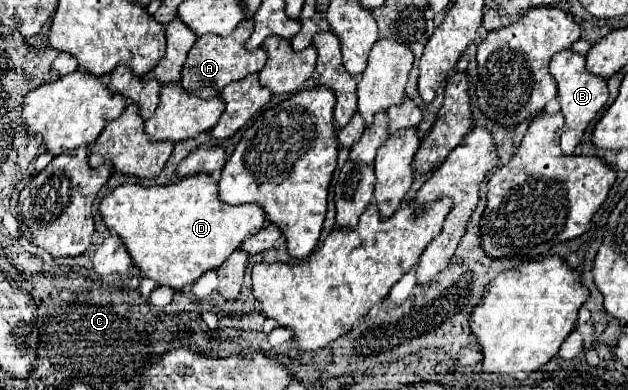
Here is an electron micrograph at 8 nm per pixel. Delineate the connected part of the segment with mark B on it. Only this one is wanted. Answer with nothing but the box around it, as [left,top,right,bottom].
[550,49,608,155]

